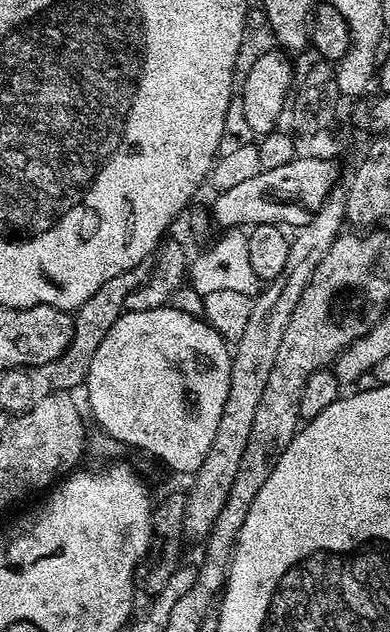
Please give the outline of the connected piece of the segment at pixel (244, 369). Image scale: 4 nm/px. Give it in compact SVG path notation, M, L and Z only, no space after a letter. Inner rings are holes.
M335 189L322 202L317 213L311 215L305 225L293 232L289 240L288 261L280 275L269 280L253 297L254 304L252 314L248 316L248 326L232 347L230 388L216 437L213 438L212 447L208 449L203 464L192 475L194 484L190 491L185 492L186 508L182 534L187 540L205 540L216 517L220 517L220 509L224 509L224 501L228 501L228 489L232 489L232 481L236 481L236 469L240 469L240 457L244 457L244 449L248 449L252 421L256 421L256 409L260 405L264 385L268 385L268 373L272 373L276 353L280 353L280 340L284 338L284 329L288 329L292 309L296 309L300 293L304 293L316 265L324 261L324 253L332 249L345 223L346 192Z

